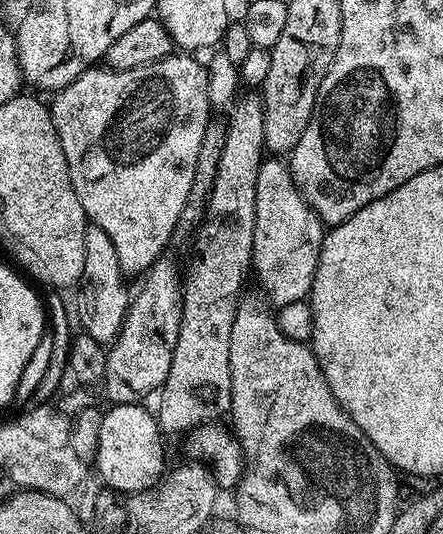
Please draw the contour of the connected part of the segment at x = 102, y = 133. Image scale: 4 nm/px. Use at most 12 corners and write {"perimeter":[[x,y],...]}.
{"perimeter":[[186,52],[91,68],[50,115],[87,219],[159,261],[212,124]]}

